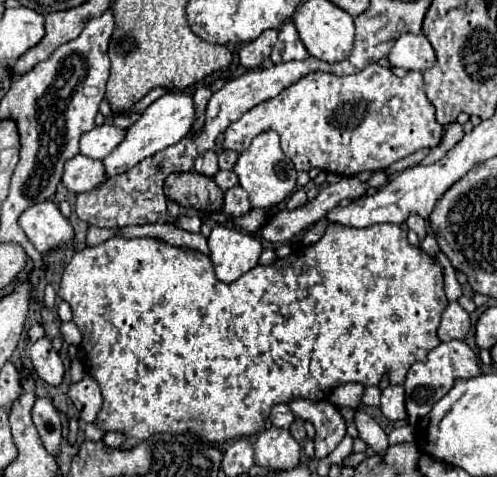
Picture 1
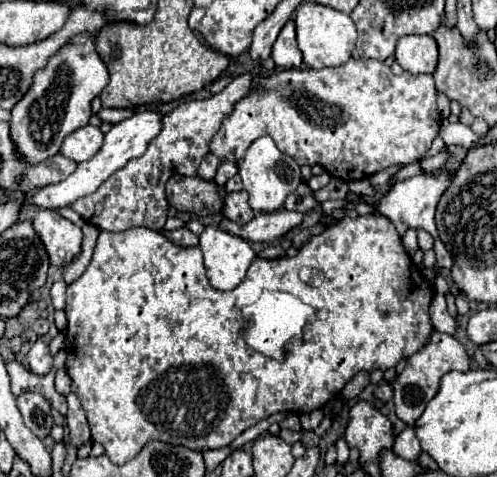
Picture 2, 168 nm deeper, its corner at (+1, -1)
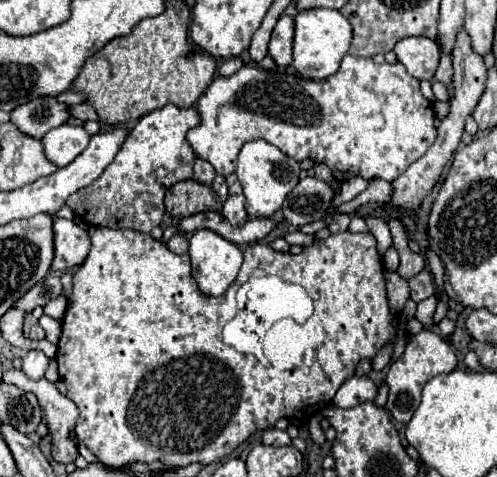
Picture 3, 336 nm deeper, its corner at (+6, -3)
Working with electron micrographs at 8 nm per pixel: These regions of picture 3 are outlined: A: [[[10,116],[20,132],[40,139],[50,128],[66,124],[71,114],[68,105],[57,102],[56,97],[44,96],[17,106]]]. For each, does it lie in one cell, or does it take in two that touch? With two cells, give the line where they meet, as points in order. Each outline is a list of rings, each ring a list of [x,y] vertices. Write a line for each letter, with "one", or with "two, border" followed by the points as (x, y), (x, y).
A: one

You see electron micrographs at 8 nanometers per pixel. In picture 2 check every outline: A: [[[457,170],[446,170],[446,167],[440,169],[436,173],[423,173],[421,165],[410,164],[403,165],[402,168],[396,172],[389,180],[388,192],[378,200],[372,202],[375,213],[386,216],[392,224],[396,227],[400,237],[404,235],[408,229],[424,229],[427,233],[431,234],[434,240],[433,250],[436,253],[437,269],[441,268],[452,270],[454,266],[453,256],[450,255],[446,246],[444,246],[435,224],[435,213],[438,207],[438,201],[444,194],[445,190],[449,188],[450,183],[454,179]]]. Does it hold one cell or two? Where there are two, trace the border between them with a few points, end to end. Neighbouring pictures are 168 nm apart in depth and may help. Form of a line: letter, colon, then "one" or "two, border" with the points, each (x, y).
A: two, border (421, 172), (405, 178), (389, 183)

